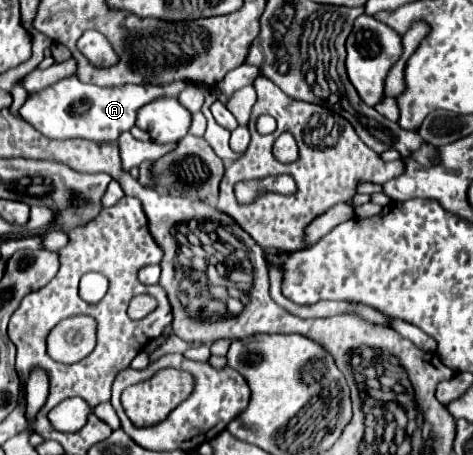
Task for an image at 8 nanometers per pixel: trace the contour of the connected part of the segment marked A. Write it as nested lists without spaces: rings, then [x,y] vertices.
[[[77,75],[65,77],[57,83],[53,83],[47,89],[41,89],[37,93],[31,93],[23,107],[19,109],[19,115],[29,121],[37,131],[51,139],[71,139],[71,137],[83,137],[93,141],[115,141],[123,131],[129,131],[135,125],[137,109],[145,103],[163,97],[163,95],[179,95],[188,84],[183,81],[175,81],[171,85],[155,87],[155,85],[123,85],[123,87],[97,87],[79,81]]]

